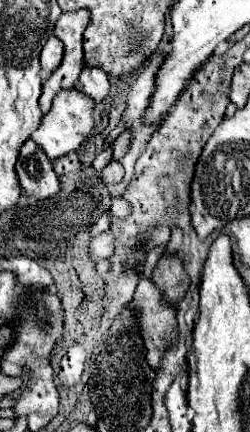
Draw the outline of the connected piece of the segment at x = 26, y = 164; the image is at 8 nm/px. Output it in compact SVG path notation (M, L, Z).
M26 139L24 147L20 149L16 175L22 189L30 197L52 197L60 191L60 181L52 169L50 159L32 139Z

